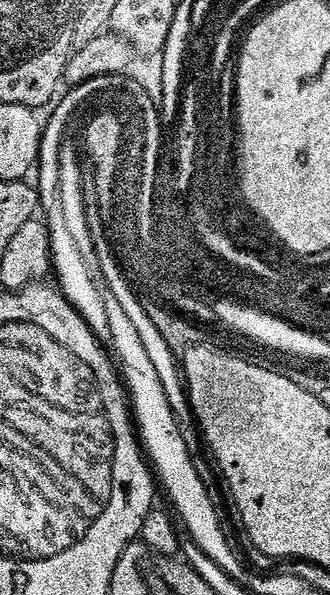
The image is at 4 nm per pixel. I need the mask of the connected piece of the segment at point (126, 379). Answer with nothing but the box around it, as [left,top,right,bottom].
[114,328,205,496]

